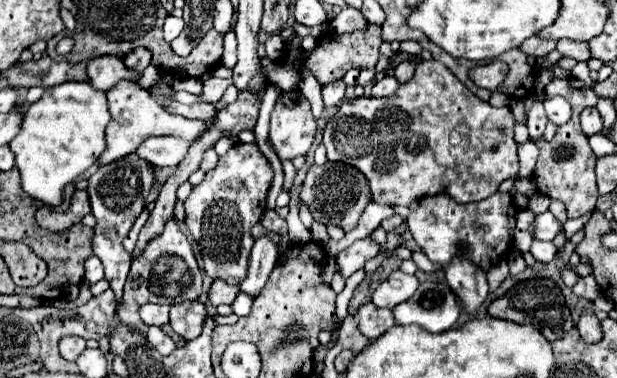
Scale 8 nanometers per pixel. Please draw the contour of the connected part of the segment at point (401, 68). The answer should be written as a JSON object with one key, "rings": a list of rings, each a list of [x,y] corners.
{"rings":[[[402,61],[402,63],[396,67],[396,71],[394,71],[394,77],[396,77],[400,83],[406,83],[408,79],[412,79],[412,75],[414,75],[414,65],[412,65],[410,61]]]}

